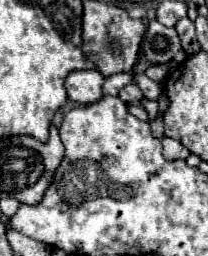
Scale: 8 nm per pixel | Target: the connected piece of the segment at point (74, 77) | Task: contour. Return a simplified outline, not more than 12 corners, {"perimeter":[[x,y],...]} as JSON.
{"perimeter":[[73,71],[65,79],[71,101],[103,97],[99,71]]}

